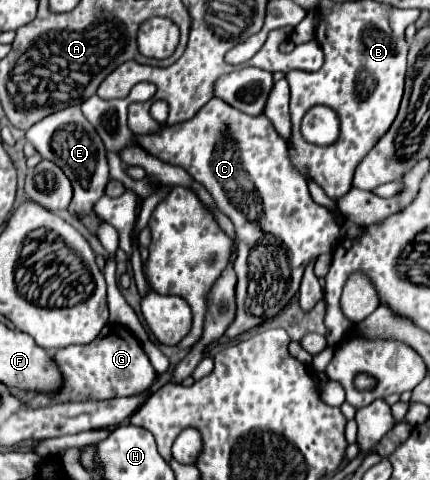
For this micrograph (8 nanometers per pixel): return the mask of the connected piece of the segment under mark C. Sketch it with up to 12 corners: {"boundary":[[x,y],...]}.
{"boundary":[[213,98],[139,146],[235,224],[235,338],[277,316],[341,226],[263,114]]}

